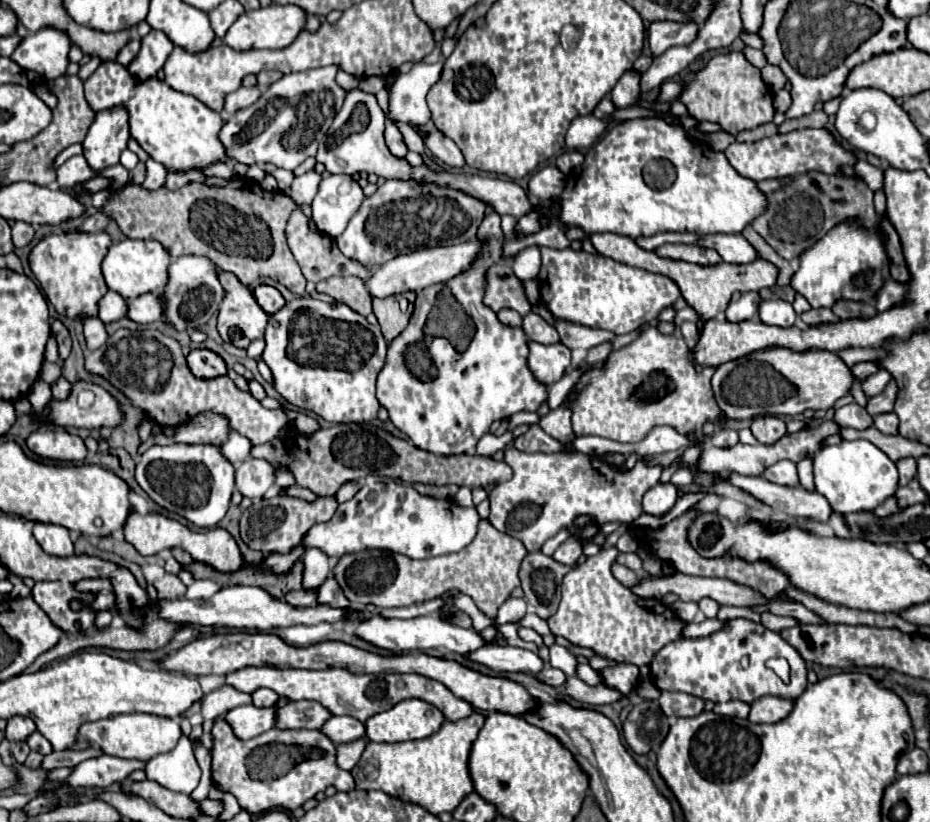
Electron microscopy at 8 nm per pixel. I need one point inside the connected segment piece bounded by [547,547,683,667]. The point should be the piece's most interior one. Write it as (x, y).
(596, 611)

